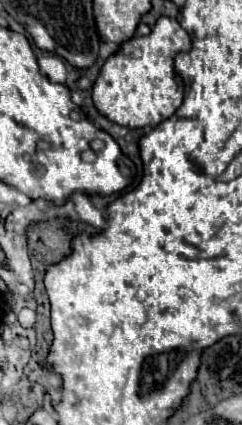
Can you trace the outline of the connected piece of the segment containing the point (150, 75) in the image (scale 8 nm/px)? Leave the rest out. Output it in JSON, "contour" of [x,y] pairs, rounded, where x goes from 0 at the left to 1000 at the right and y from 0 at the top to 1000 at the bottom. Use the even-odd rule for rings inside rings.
{"contour":[[[661,40],[603,87],[545,87],[430,148],[413,181],[388,200],[380,233],[397,256],[455,285],[512,299],[645,299],[678,280],[711,275],[752,247],[760,205],[711,186],[711,139],[793,115],[785,82],[711,40]]]}

